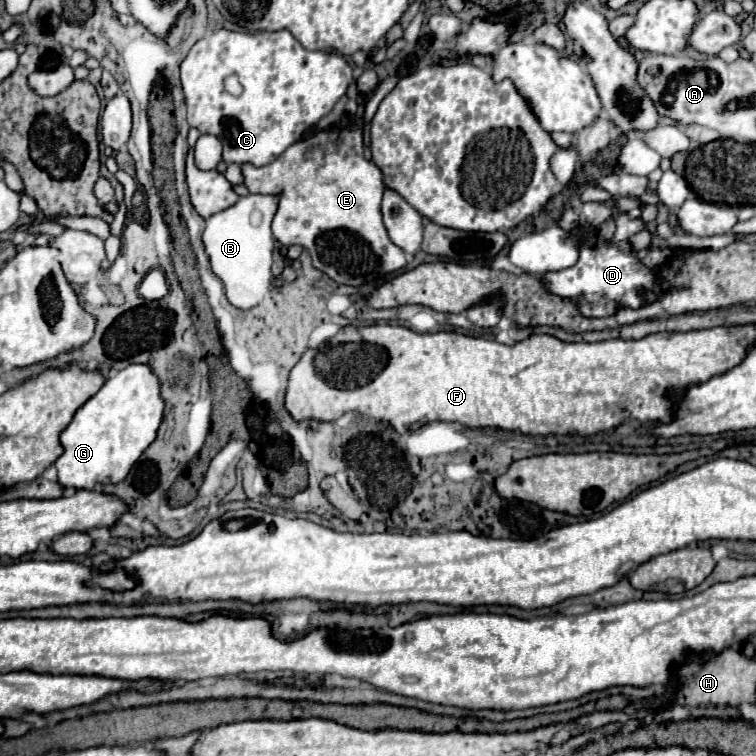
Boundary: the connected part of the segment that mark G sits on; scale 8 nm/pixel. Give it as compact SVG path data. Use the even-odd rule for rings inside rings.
M131 364L101 386L101 390L87 400L61 432L63 454L55 468L59 482L65 488L91 490L95 484L123 482L139 456L157 438L163 422L165 400L161 398L161 382L151 366Z

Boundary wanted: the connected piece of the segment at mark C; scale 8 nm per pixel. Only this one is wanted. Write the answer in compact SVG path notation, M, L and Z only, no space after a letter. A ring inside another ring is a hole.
M217 30L201 38L191 48L181 66L181 82L189 126L195 126L201 134L217 136L223 142L223 160L227 164L271 164L291 144L295 144L311 126L315 126L325 114L331 112L335 102L347 92L351 80L353 70L343 56L333 52L305 50L287 30L257 33ZM231 74L239 76L241 94L231 94L225 90L225 78Z

